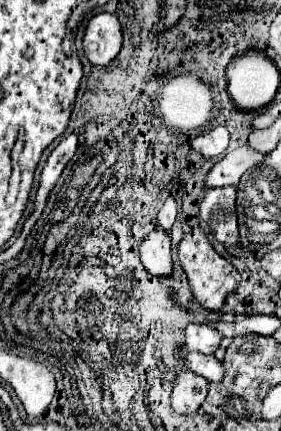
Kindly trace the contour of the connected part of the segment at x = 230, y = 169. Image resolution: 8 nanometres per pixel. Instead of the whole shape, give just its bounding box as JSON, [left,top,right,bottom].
[207,146,265,188]

